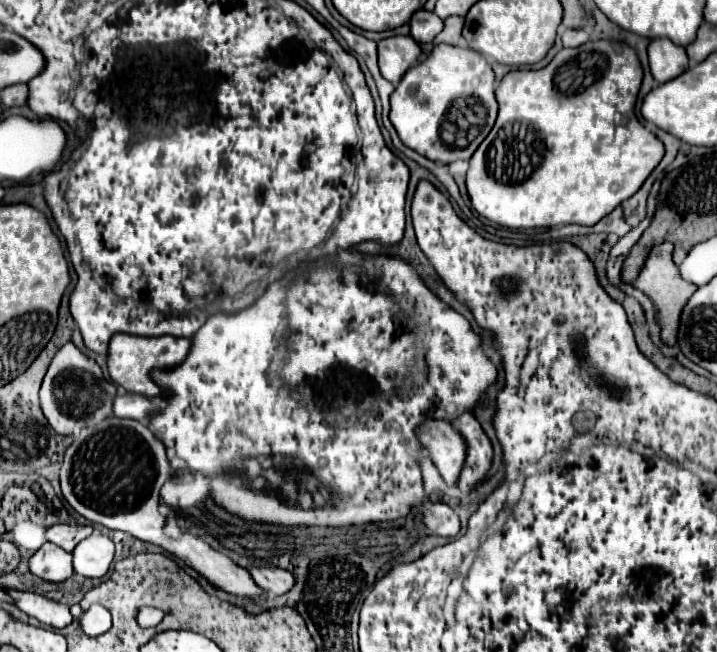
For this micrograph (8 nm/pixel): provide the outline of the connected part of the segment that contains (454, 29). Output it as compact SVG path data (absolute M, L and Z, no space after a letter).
M450 16L444 20L444 30L434 38L434 46L436 44L460 44L462 42L462 26L464 26L464 18L462 16Z

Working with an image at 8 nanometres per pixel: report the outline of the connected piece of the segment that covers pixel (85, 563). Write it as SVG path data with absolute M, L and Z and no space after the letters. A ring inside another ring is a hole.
M92 534L88 540L82 540L74 552L74 572L86 578L102 578L114 558L114 542L108 536Z

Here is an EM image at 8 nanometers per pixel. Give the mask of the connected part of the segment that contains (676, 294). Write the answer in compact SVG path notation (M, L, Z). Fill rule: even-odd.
M664 242L664 244L658 244L650 250L650 254L648 254L636 282L632 282L632 286L642 290L652 300L652 304L656 308L656 320L658 320L658 326L660 326L660 338L662 338L664 344L674 346L676 344L680 312L682 312L684 304L688 302L688 298L696 292L696 286L680 278L678 266L672 262L672 244Z

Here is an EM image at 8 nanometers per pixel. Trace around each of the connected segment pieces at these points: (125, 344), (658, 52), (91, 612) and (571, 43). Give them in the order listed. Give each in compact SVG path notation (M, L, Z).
M116 334L110 340L108 348L108 370L112 380L116 380L126 392L132 394L144 394L150 398L162 398L166 396L166 388L162 388L158 382L152 380L152 370L172 370L174 366L180 366L184 358L190 352L190 340L188 338L176 338L176 336L160 336L160 338L142 338L142 336L130 336L130 334Z
M668 38L652 40L648 46L648 58L650 58L650 72L658 84L664 84L680 76L684 70L688 70L686 50L682 46L668 42Z
M76 604L76 606L70 606L70 610L72 610L72 618L80 622L80 628L84 634L100 636L110 630L110 612L104 606L92 604L88 610L82 610Z
M564 30L562 34L562 44L564 48L576 48L582 46L584 42L588 42L590 34L586 30Z

